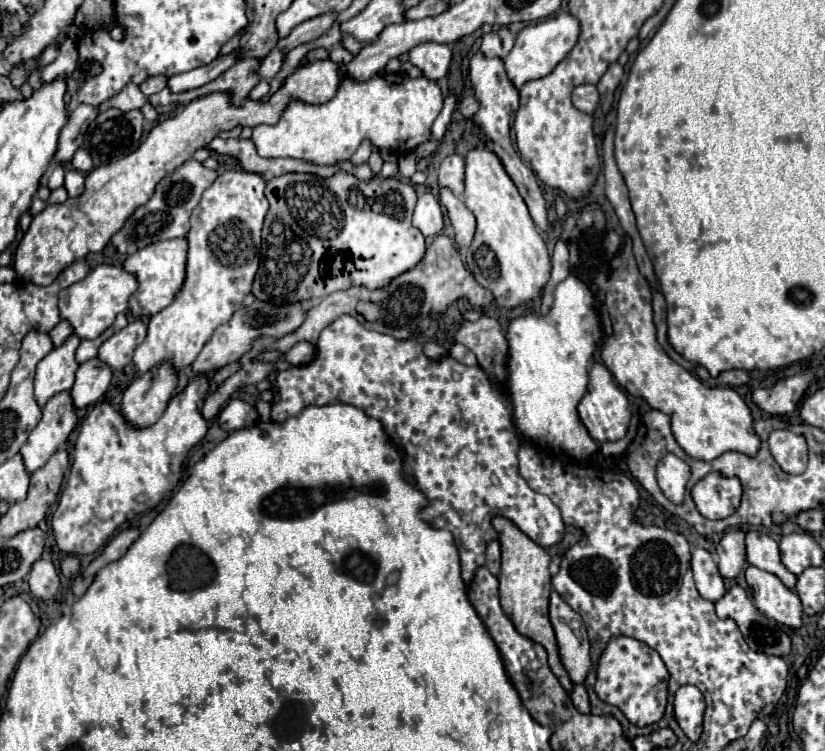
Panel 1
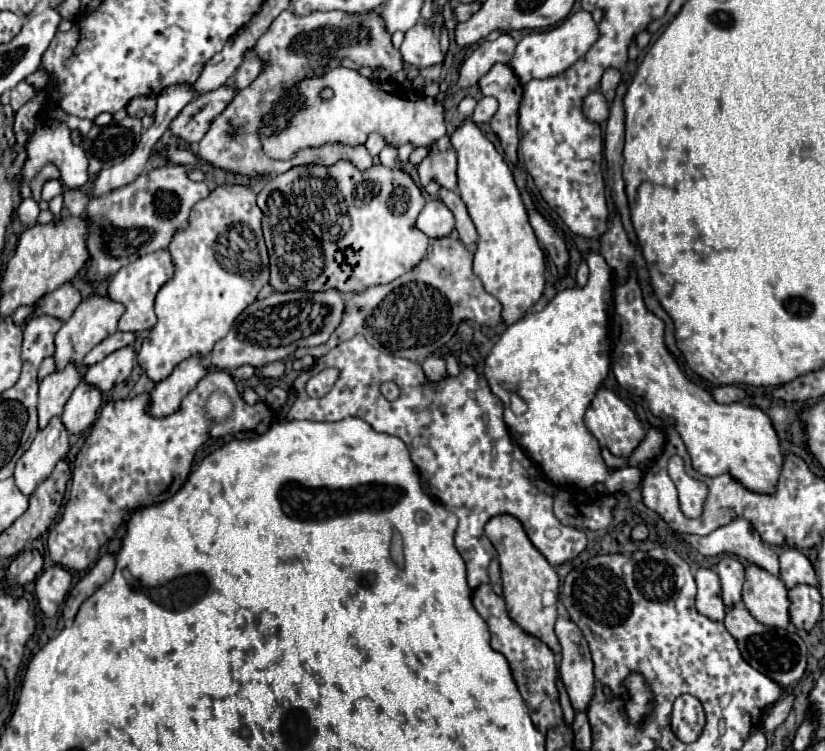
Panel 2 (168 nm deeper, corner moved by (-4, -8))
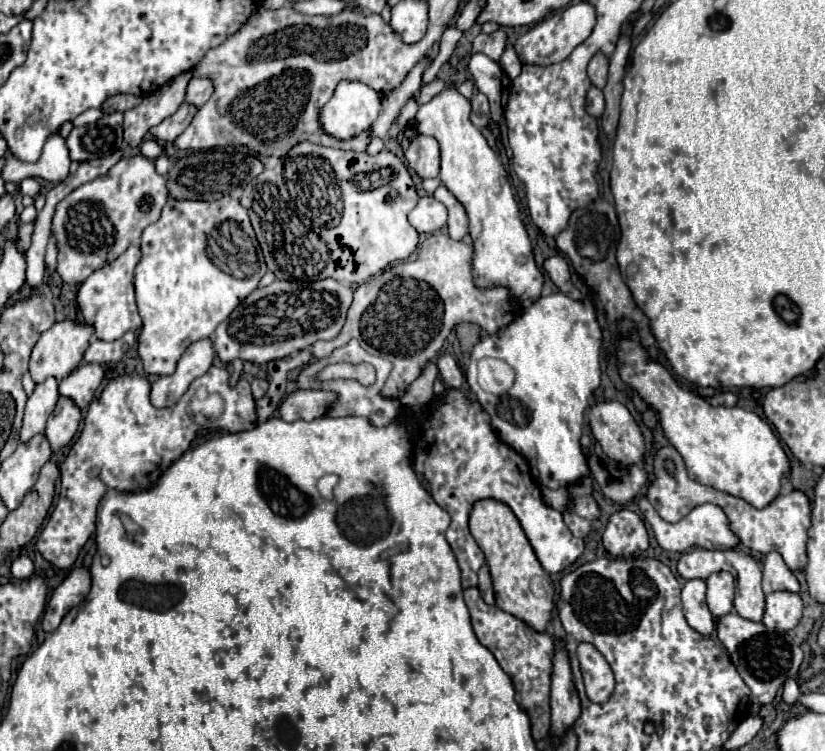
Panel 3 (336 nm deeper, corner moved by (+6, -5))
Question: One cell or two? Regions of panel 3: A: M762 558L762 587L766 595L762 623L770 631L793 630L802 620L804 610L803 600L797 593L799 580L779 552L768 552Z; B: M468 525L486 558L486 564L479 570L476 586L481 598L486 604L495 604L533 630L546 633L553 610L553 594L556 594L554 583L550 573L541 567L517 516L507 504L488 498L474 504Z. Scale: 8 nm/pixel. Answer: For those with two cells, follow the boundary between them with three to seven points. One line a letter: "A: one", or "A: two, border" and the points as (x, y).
A: two, border (796, 592), (776, 590), (766, 595)
B: two, border (487, 564), (491, 584), (496, 604)

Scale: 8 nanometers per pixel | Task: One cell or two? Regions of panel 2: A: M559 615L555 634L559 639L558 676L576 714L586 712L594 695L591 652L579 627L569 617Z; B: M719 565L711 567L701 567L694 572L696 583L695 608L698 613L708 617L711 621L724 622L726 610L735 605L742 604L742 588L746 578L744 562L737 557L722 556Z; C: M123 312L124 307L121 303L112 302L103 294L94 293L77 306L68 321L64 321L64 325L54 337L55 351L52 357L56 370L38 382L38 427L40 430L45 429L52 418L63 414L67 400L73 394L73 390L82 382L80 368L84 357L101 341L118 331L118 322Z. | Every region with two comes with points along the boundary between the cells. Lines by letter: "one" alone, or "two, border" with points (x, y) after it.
A: one
B: two, border (713, 566), (720, 583), (720, 597), (722, 603), (727, 608)
C: two, border (80, 367), (69, 362), (60, 370), (56, 370)

